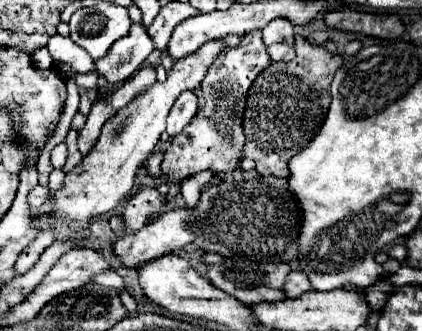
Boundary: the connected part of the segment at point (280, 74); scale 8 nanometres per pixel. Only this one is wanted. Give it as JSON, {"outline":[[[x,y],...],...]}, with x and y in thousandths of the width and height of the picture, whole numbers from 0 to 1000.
{"outline":[[[701,109],[701,175],[692,187],[649,187],[607,236],[597,284],[588,290],[588,332],[578,344],[583,441],[578,471],[607,489],[616,532],[682,538],[682,477],[706,465],[758,393],[782,320],[782,248],[810,193],[810,169],[773,157],[763,139],[725,127]]]}

